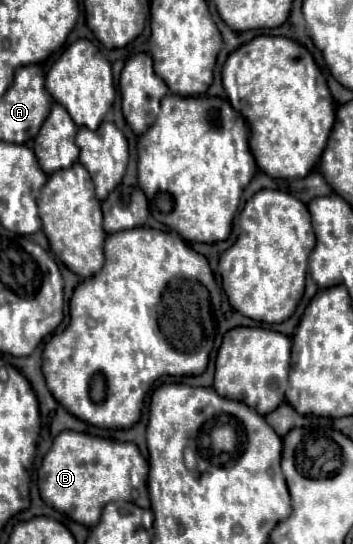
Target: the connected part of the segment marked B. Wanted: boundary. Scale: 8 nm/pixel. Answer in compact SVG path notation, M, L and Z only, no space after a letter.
M62 431L42 459L42 467L38 469L38 487L46 505L64 511L86 527L94 527L106 503L134 501L134 489L138 493L138 505L150 507L146 475L148 463L136 443L112 441L76 431Z

